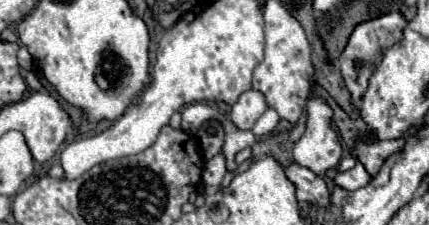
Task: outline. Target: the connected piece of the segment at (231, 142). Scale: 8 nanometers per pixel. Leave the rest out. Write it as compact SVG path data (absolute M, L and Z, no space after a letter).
M229 120L223 124L223 128L225 128L223 154L227 158L227 168L233 170L235 168L235 164L233 164L235 154L243 148L251 148L255 144L255 136L251 134L251 130L235 130L235 126L231 126Z

